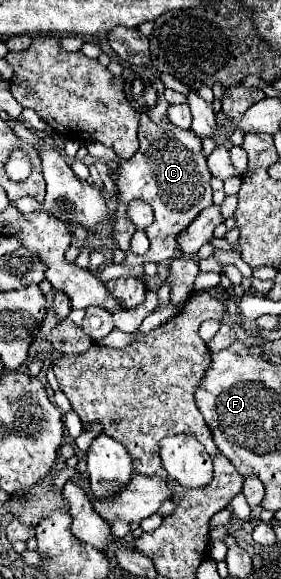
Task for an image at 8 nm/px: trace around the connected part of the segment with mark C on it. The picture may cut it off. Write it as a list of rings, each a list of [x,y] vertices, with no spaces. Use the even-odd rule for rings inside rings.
[[[145,113],[141,115],[139,121],[139,151],[129,161],[125,161],[125,165],[119,167],[117,173],[119,173],[117,177],[119,199],[117,199],[117,219],[115,219],[113,235],[119,247],[125,251],[125,261],[121,265],[111,265],[109,269],[95,273],[95,277],[103,283],[117,277],[143,277],[145,261],[161,263],[177,257],[181,253],[177,245],[179,233],[183,233],[203,209],[213,205],[211,203],[213,189],[209,185],[211,173],[201,153],[201,139],[193,131],[179,131],[179,127],[171,123],[153,123]],[[135,199],[147,201],[153,207],[153,215],[155,215],[153,223],[145,227],[151,247],[143,257],[131,253],[129,247],[129,241],[135,233],[135,225],[127,217],[127,203]]]

